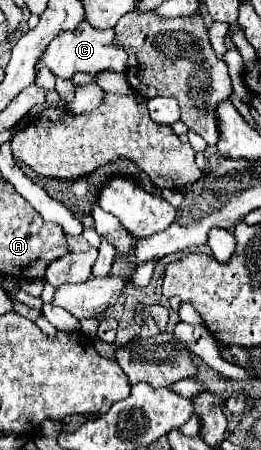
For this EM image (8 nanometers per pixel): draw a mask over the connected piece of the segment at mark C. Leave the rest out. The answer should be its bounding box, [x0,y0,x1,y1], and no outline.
[38,22,126,78]

